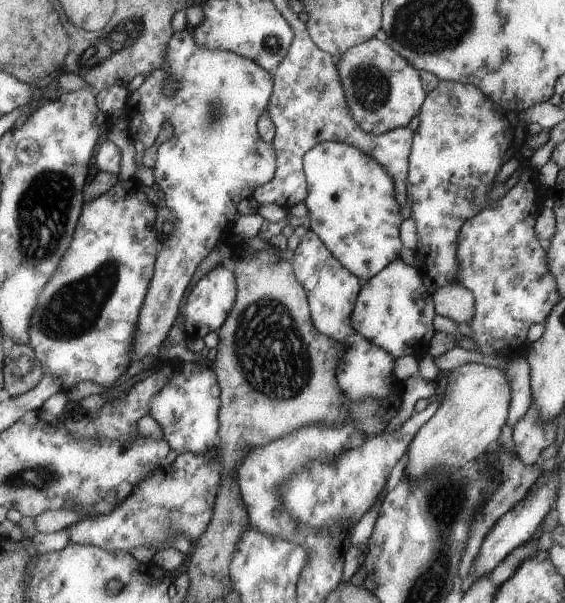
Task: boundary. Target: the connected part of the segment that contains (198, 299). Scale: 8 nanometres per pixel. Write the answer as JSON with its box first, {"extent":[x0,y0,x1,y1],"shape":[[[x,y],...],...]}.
{"extent":[182,263,237,339],"shape":[[[226,263],[217,265],[191,288],[187,296],[187,304],[182,310],[187,337],[203,339],[209,332],[217,330],[227,320],[229,311],[235,302],[237,302],[237,277],[231,266]]]}

